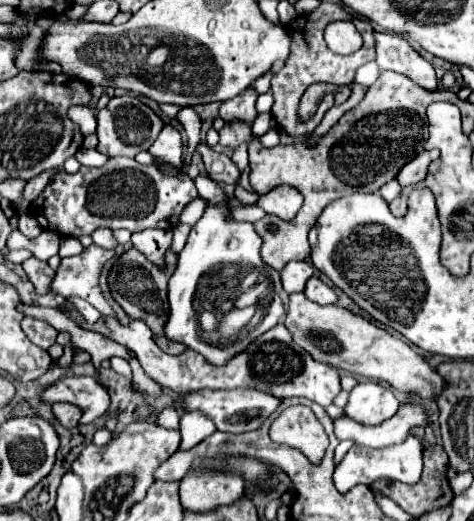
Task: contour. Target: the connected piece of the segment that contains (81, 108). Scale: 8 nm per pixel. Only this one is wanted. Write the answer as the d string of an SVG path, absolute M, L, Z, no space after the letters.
M73 105L73 107L69 109L69 119L79 125L79 129L81 129L83 135L95 133L95 127L97 127L95 111L89 109L87 105Z

